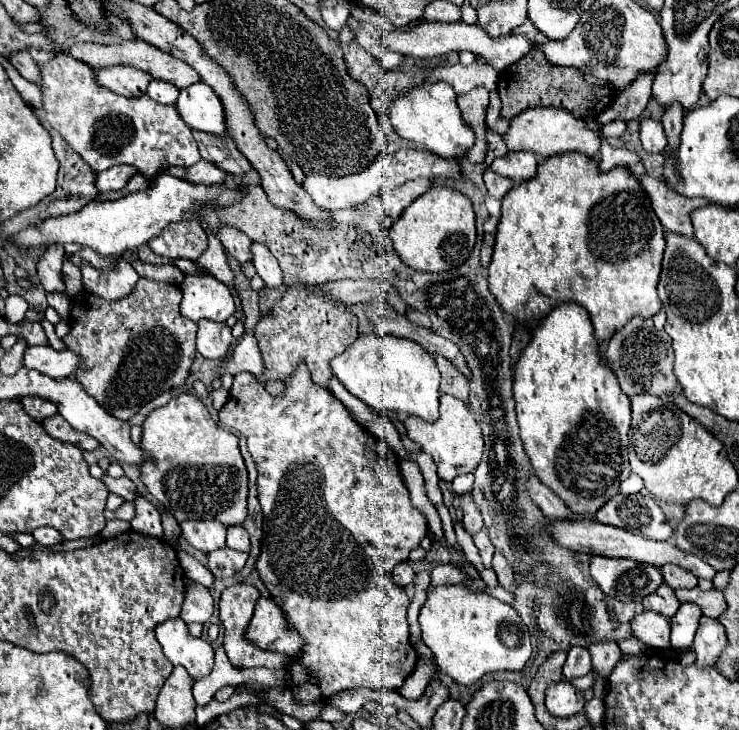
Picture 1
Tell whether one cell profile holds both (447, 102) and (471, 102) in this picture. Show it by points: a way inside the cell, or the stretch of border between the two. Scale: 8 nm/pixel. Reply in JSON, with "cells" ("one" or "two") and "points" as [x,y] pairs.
{"cells":"two","points":[[458,95],[457,104],[461,111],[461,116],[465,124],[469,126],[475,135],[473,147],[469,148],[469,151],[463,158]]}

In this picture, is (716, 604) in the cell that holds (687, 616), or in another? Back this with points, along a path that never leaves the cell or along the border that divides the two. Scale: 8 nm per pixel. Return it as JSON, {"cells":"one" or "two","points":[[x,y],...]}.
{"cells":"two","points":[[680,603],[686,601],[695,603],[697,604],[697,606],[701,607],[702,614]]}

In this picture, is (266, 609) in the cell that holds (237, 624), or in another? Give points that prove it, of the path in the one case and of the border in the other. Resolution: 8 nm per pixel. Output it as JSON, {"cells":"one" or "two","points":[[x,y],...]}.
{"cells":"two","points":[[262,598],[257,602],[252,620],[249,622],[248,631],[246,631],[246,637],[248,637],[250,643],[255,643],[261,649],[273,651]]}

